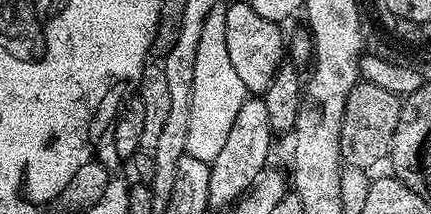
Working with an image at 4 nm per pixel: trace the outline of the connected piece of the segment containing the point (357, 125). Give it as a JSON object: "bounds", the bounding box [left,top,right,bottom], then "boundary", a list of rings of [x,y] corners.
{"bounds":[341,81,402,171],"boundary":[[[358,81],[355,88],[347,96],[347,104],[343,108],[343,124],[341,125],[341,160],[346,167],[363,171],[372,171],[372,166],[384,163],[389,156],[391,136],[395,136],[395,128],[399,125],[399,112],[402,99],[396,94],[387,92],[387,88],[379,88],[379,84]]]}

